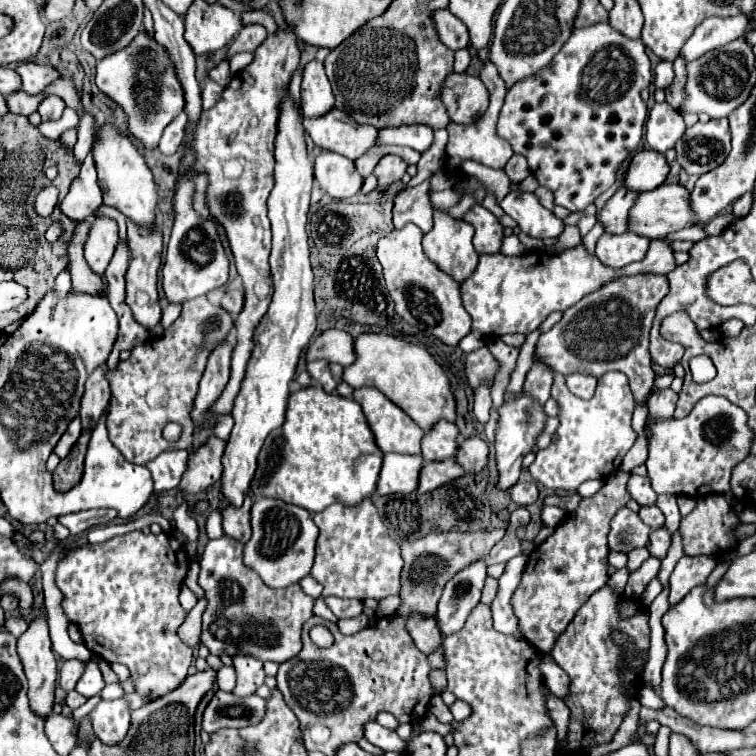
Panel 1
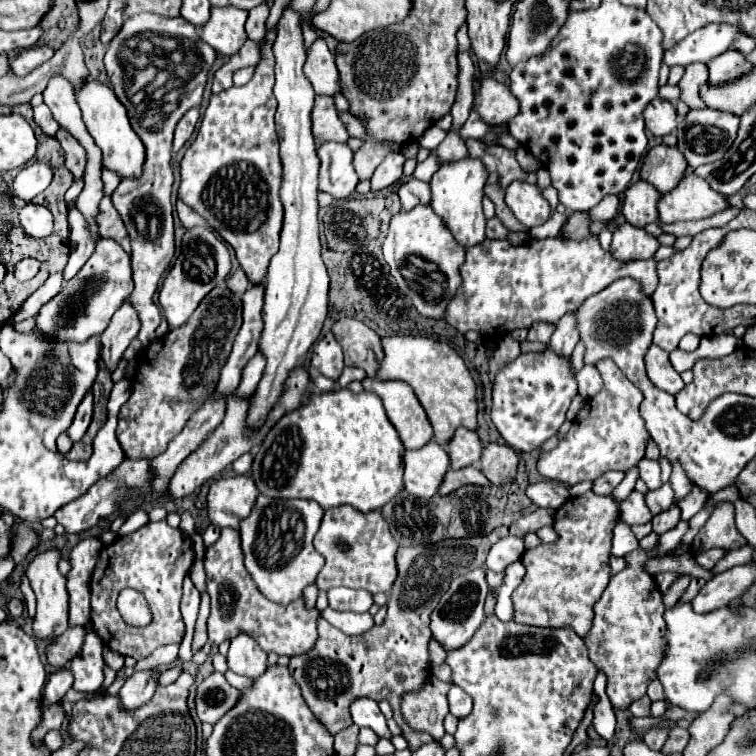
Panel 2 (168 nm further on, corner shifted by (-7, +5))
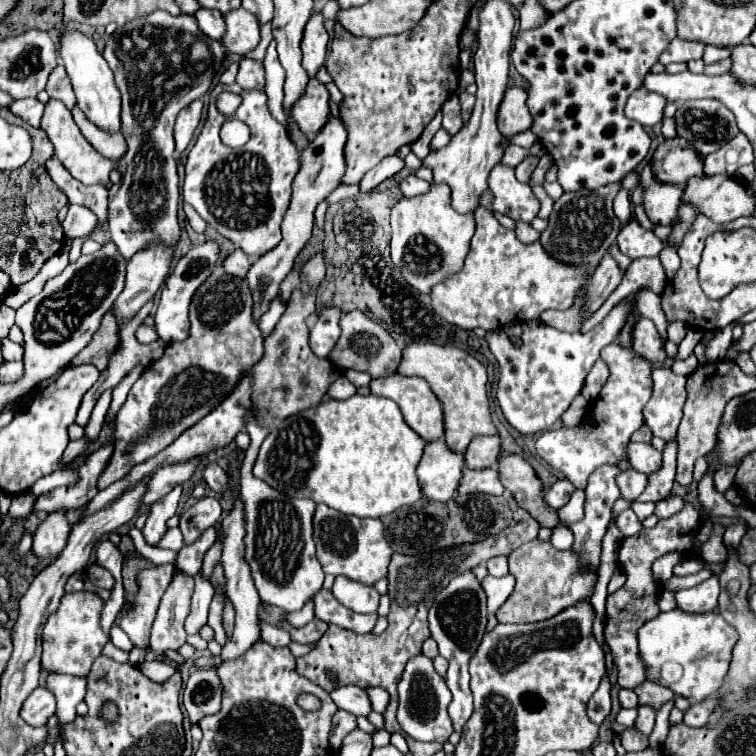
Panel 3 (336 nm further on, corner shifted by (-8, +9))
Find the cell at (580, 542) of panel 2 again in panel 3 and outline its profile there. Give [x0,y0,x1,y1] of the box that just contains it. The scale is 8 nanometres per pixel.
[496,540,598,622]

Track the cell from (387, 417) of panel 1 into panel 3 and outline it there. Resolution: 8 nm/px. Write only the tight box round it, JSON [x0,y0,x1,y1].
[370,374,444,442]

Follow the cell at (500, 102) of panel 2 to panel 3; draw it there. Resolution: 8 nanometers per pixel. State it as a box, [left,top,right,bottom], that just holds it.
[496,86,532,136]

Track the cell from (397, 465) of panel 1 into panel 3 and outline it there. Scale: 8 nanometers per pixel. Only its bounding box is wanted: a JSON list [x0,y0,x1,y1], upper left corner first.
[416,440,464,502]

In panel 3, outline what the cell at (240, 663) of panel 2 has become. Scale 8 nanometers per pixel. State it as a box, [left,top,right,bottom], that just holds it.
[222,496,260,660]

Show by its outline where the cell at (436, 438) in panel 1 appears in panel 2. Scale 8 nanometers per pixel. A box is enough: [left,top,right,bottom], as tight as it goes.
[449,428,483,470]

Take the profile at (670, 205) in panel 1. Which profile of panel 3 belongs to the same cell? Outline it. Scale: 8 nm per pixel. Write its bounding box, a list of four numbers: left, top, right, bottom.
[682,174,754,222]

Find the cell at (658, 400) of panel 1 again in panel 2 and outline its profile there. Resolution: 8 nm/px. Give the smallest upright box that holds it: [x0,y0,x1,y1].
[645,346,685,394]

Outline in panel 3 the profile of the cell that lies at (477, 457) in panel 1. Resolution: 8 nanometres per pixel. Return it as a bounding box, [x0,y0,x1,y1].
[496,454,560,528]

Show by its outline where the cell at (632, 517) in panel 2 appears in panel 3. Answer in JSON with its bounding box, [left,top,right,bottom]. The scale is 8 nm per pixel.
[616,468,648,502]

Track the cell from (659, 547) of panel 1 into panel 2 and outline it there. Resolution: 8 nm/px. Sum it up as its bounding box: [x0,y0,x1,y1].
[653,504,681,534]

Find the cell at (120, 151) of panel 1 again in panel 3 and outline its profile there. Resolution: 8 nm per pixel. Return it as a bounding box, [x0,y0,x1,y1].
[58,30,120,134]

